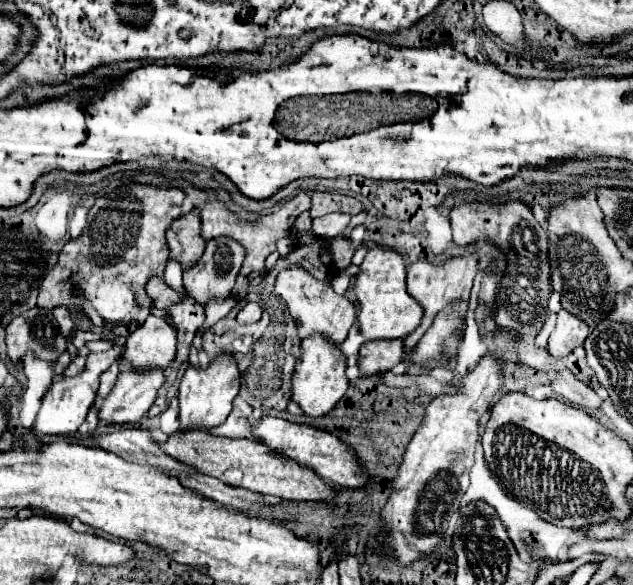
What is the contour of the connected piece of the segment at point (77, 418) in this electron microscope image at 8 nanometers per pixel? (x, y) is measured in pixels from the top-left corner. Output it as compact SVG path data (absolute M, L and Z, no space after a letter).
M112 345L112 349L104 351L104 353L94 353L86 357L86 369L82 375L78 377L66 377L66 375L54 375L48 393L44 395L44 403L36 415L34 421L34 435L40 441L44 435L68 435L78 431L78 427L84 423L88 409L92 407L96 393L98 393L98 385L100 385L100 375L104 371L108 371L108 367L114 361L120 361L124 357L124 347L122 345Z

